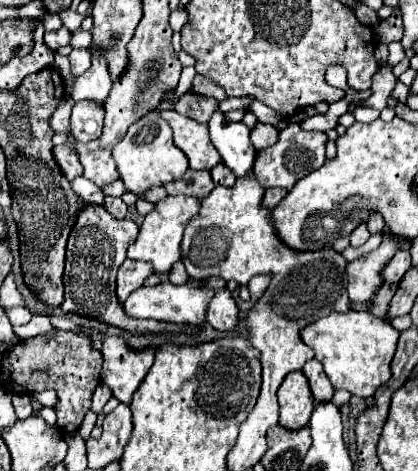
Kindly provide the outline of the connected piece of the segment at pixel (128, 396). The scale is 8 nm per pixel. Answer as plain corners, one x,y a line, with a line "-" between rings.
82,326
92,336
102,338
102,354
104,354
104,368
102,380
112,388
112,394
120,400
130,404
134,390
144,380
146,372
154,362
154,348
134,350
122,336
110,336
96,328

